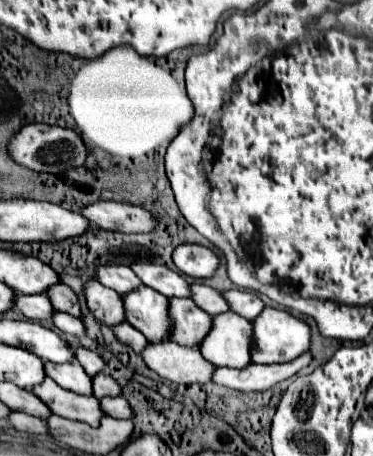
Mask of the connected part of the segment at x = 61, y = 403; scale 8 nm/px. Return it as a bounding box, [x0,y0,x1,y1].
[33,377,107,427]

